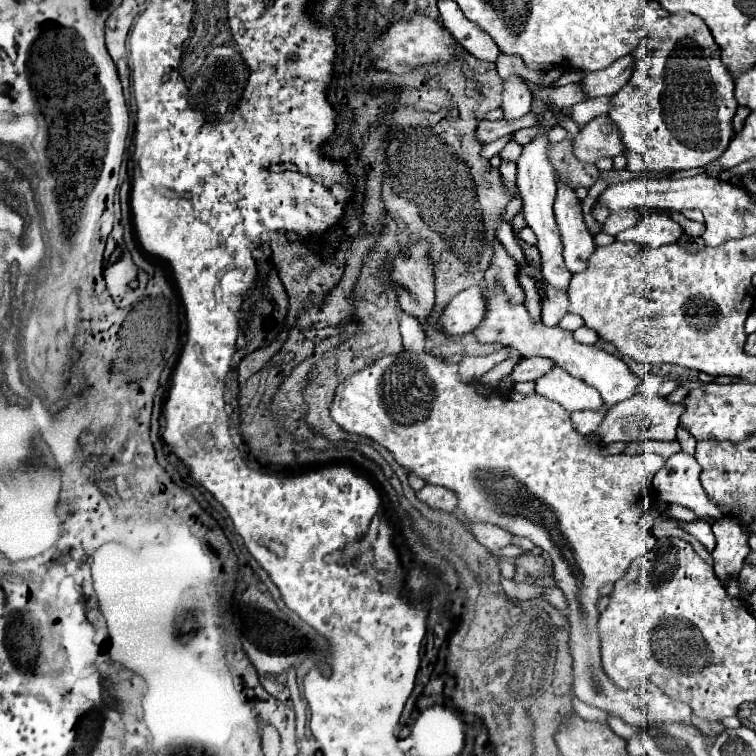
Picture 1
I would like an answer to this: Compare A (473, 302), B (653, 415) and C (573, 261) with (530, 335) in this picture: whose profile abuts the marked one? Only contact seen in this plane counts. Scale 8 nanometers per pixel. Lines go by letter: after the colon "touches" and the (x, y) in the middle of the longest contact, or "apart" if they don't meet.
A: touches (484, 311)
B: touches (623, 400)
C: apart

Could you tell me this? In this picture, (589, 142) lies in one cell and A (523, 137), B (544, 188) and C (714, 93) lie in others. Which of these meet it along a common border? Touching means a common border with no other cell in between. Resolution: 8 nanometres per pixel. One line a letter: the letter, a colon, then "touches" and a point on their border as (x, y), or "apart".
A: apart
B: apart
C: touches (618, 129)

